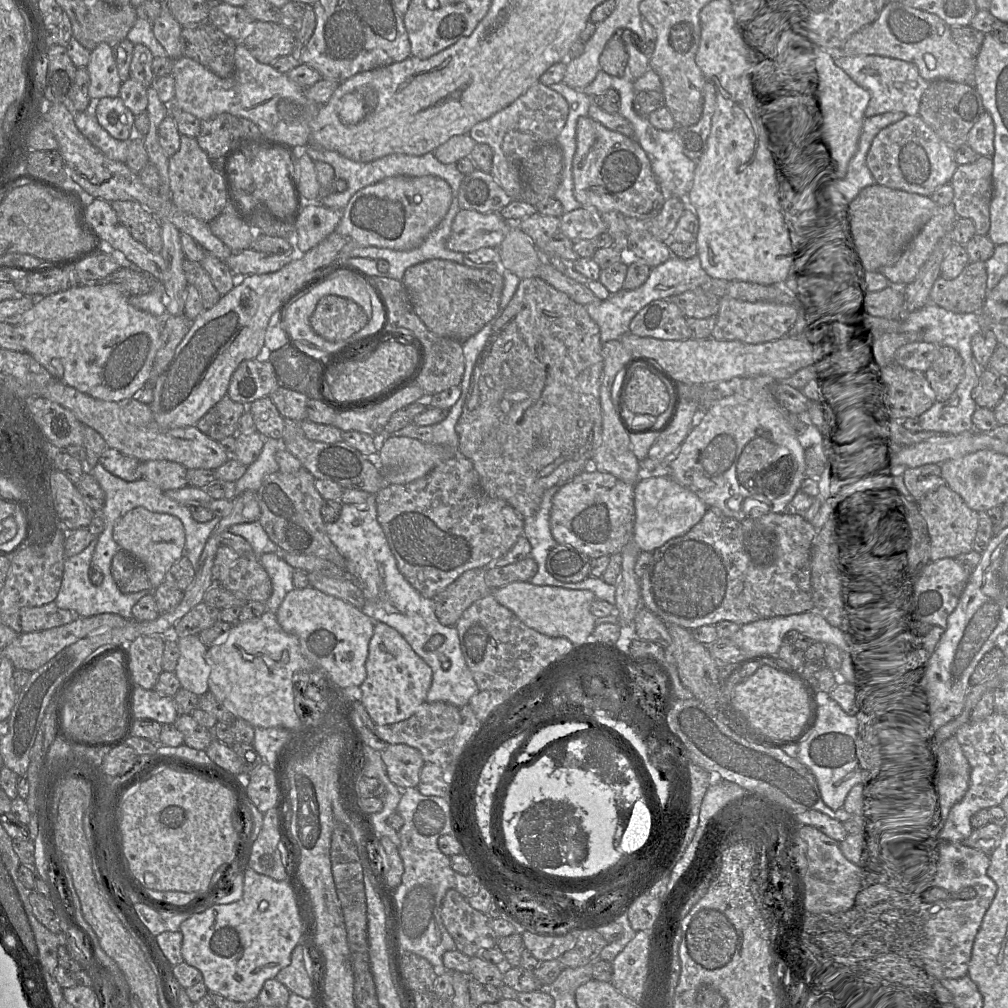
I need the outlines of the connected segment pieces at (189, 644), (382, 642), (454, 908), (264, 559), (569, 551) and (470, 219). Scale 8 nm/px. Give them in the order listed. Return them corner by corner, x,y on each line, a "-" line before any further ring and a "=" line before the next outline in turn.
197,635
179,638
180,656
174,671
182,688
200,696
208,689
210,667
205,661
207,647
=
375,622
366,660
366,678
360,685
361,703
376,725
390,725
410,718
426,702
432,669
394,628
=
455,888
449,889
444,896
441,917
456,949
468,957
498,944
499,938
491,928
488,914
472,908
=
274,553
262,554
259,562
272,584
272,594
265,602
266,611
276,613
285,596
294,589
292,578
295,569
=
559,544
550,551
546,569
559,581
577,583
590,575
590,560
572,546
=
460,209
454,217
446,247
463,254
481,248
496,248
504,240
511,223
499,213
479,213

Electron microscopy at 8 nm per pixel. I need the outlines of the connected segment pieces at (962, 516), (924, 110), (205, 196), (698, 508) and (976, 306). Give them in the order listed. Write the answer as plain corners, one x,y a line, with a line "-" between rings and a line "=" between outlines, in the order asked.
942,485
915,504
927,527
932,563
944,558
956,558
973,550
979,515
966,505
958,493
949,486
=
935,80
923,93
919,116
923,121
955,151
967,143
970,130
986,111
982,97
972,85
949,80
=
181,135
179,150
169,158
172,201
180,210
210,223
227,207
226,189
221,172
216,171
196,138
=
667,471
642,474
634,486
634,508
633,539
644,552
653,552
669,540
687,533
708,509
695,493
677,483
=
970,262
955,279
939,277
931,291
930,301
953,313
978,313
987,297
985,262

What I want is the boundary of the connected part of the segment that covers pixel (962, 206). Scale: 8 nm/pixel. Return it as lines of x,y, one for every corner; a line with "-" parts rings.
978,156
971,164
958,165
950,183
954,189
952,206
958,218
971,219
976,234
987,235
993,197
992,158

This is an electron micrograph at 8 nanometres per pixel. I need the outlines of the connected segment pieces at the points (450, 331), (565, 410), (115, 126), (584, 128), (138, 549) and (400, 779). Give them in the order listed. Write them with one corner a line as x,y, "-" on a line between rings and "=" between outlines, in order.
432,259
406,269
401,280
415,313
438,336
464,342
498,314
504,271
477,269
445,259
=
539,277
522,279
510,302
494,321
485,345
479,354
471,374
471,384
456,424
458,454
469,459
479,477
482,489
492,498
511,505
523,518
535,515
545,491
554,485
563,485
592,466
592,458
601,443
602,408
600,387
603,378
603,344
600,329
587,312
586,306
576,303
567,294
555,289
=
120,96
100,98
96,117
101,127
112,137
127,141
134,136
135,115
124,105
=
588,116
579,117
577,121
573,182
574,196
583,207
600,214
619,212
630,219
635,227
657,216
666,200
652,171
650,160
639,143
633,137
609,130
=
143,507
128,511
113,528
113,539
143,565
152,589
163,583
166,572
184,555
185,532
182,522
173,515
156,513
=
395,744
380,752
393,784
399,789
417,788
425,764
419,750
406,744

